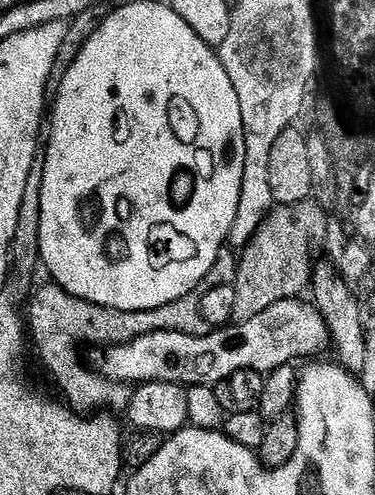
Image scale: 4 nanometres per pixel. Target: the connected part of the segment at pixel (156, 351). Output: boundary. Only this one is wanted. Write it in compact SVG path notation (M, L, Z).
M298 298L277 302L250 321L233 322L202 336L178 332L145 334L129 344L106 347L96 367L106 380L119 384L140 386L162 380L195 388L224 384L239 370L268 374L287 368L294 363L292 360L301 360L304 356L320 357L317 355L331 344L329 326L323 314L316 304L304 304L303 301Z

